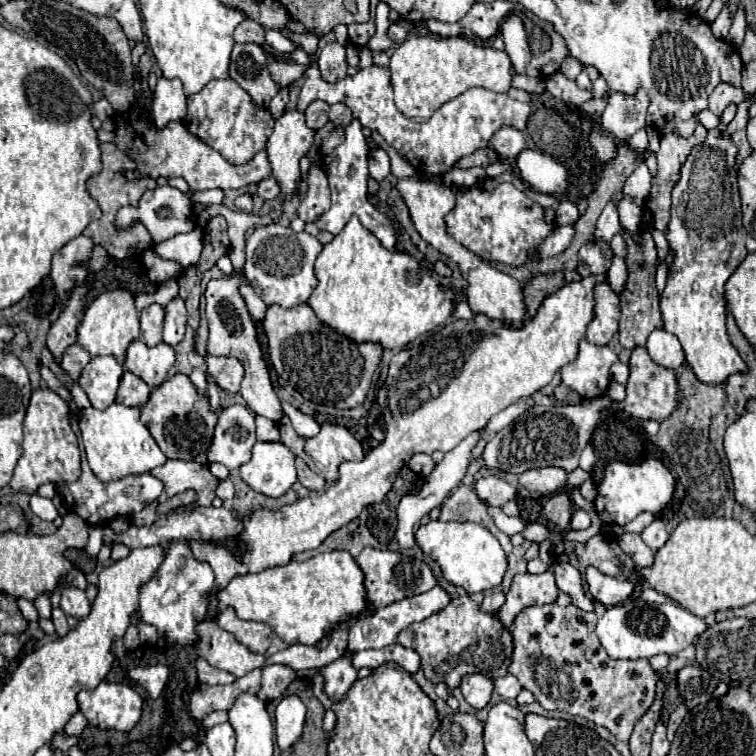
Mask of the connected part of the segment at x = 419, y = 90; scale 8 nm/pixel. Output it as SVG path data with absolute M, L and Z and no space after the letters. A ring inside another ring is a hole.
M411 34L395 48L389 62L395 106L403 112L403 116L413 118L415 122L429 120L439 106L473 86L481 86L493 92L507 92L511 88L509 68L511 60L507 52L499 52L491 46L477 46L475 42L461 36L433 38Z

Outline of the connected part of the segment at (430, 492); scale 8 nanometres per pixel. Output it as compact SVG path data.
M483 430L473 432L473 434L467 436L457 448L453 448L451 452L447 452L445 458L443 458L443 460L433 468L433 472L425 478L425 484L423 484L423 488L421 488L419 494L407 494L407 496L401 498L401 502L399 502L399 506L397 506L397 530L395 530L395 540L397 540L397 544L399 544L401 548L413 548L413 546L415 546L415 538L413 538L415 524L417 524L423 516L427 516L433 508L441 506L441 502L445 500L445 496L447 496L455 486L461 484L461 480L463 480L463 476L465 476L465 472L467 472L467 468L469 468L469 464L471 464L471 460L473 460L473 448L475 448L477 442L481 440L481 434L483 434Z

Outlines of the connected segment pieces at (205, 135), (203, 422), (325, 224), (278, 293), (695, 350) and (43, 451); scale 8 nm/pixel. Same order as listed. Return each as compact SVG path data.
M211 80L201 92L187 96L187 114L183 118L187 130L217 150L229 164L247 164L259 150L265 148L275 124L271 112L257 106L251 96L235 84L235 80Z
M175 374L151 390L147 404L141 406L141 420L167 458L193 460L197 454L207 452L211 446L217 414L211 412L207 396L197 394L195 386L185 374Z
M353 120L347 128L345 128L345 142L341 146L337 146L331 154L327 154L323 158L325 164L325 174L331 182L331 208L319 216L319 220L315 222L319 230L327 230L331 234L337 234L343 230L343 226L347 224L347 220L351 216L359 216L361 224L371 230L385 248L393 250L395 248L395 228L391 224L391 220L381 214L371 202L369 202L369 194L367 194L367 178L369 178L369 170L367 170L367 158L369 158L369 146L365 142L365 136L361 132L361 124L359 120Z
M281 224L259 226L245 240L245 276L267 306L279 304L281 308L295 308L307 302L313 288L317 286L313 264L321 248L321 242L307 232L297 234Z
M719 124L719 128L709 130L707 140L691 150L681 168L681 180L673 188L667 242L675 252L675 262L661 296L663 328L679 338L689 368L703 384L725 384L731 374L747 372L725 330L723 286L731 276L727 262L741 226L741 202L735 166L737 146L731 138L719 136L723 128L725 124Z
M33 388L31 400L25 416L25 438L23 438L23 456L17 462L15 474L9 486L15 492L35 494L37 488L45 482L75 482L79 480L81 460L75 432L69 424L69 404L51 388Z

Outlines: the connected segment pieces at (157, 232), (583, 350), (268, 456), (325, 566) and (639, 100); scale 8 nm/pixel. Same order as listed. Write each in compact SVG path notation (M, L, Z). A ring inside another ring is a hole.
M157 186L155 190L147 190L143 194L143 198L139 200L137 208L125 206L117 214L117 226L119 228L127 228L135 220L145 224L145 228L149 230L149 234L153 238L153 244L169 240L171 236L181 234L181 232L191 232L195 228L195 224L197 224L197 216L195 216L193 206L191 206L191 196L181 194L177 188L171 188L171 186Z
M587 340L579 344L579 356L561 368L563 384L577 390L583 398L603 396L611 380L611 364L617 354L607 346L593 346Z
M257 442L251 452L251 460L239 468L241 478L255 492L269 498L283 496L295 482L297 472L293 464L295 456L281 442Z
M333 550L325 554L317 554L305 562L291 560L287 566L273 566L261 572L249 572L243 576L235 576L223 590L209 592L207 598L217 600L217 610L233 608L241 620L255 620L269 624L275 634L287 644L317 644L325 634L329 634L339 622L349 622L359 614L367 612L365 588L363 588L363 572L357 566L355 558L345 550Z
M643 90L637 96L623 96L623 94L609 94L607 106L601 114L601 126L611 132L615 138L627 140L637 130L645 128L645 112L649 106L649 98Z

